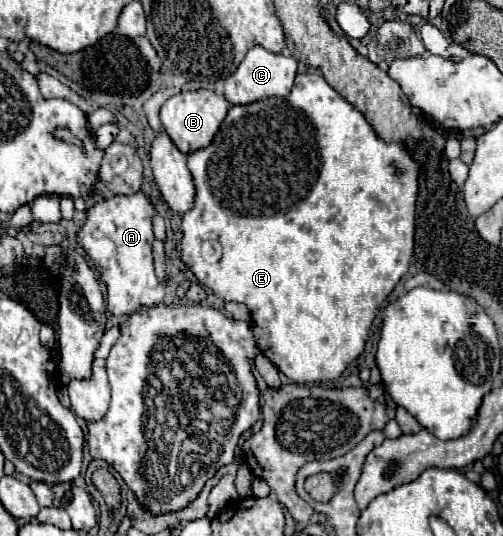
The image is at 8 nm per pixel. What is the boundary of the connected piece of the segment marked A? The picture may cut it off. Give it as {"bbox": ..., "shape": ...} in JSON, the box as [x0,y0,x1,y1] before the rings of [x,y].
{"bbox":[78,192,164,316],"shape":[[[138,192],[134,196],[114,196],[102,204],[92,206],[86,212],[86,224],[78,230],[78,244],[94,260],[94,264],[98,266],[98,270],[106,282],[106,288],[108,288],[106,306],[114,316],[132,314],[140,306],[154,306],[154,304],[162,302],[162,298],[164,298],[164,286],[158,280],[158,276],[154,272],[154,264],[152,264],[152,240],[154,240],[152,216],[154,214],[156,214],[156,210],[150,204],[150,200],[144,196],[144,192]]]}

